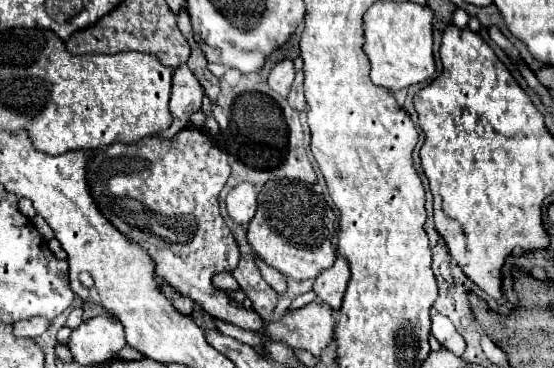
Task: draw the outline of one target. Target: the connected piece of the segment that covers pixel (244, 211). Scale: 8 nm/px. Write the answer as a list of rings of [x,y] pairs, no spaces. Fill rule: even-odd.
[[[243,182],[239,186],[235,186],[229,194],[227,194],[227,212],[233,218],[233,222],[245,226],[249,224],[249,218],[253,218],[255,208],[257,208],[257,192],[255,186],[249,182]]]

